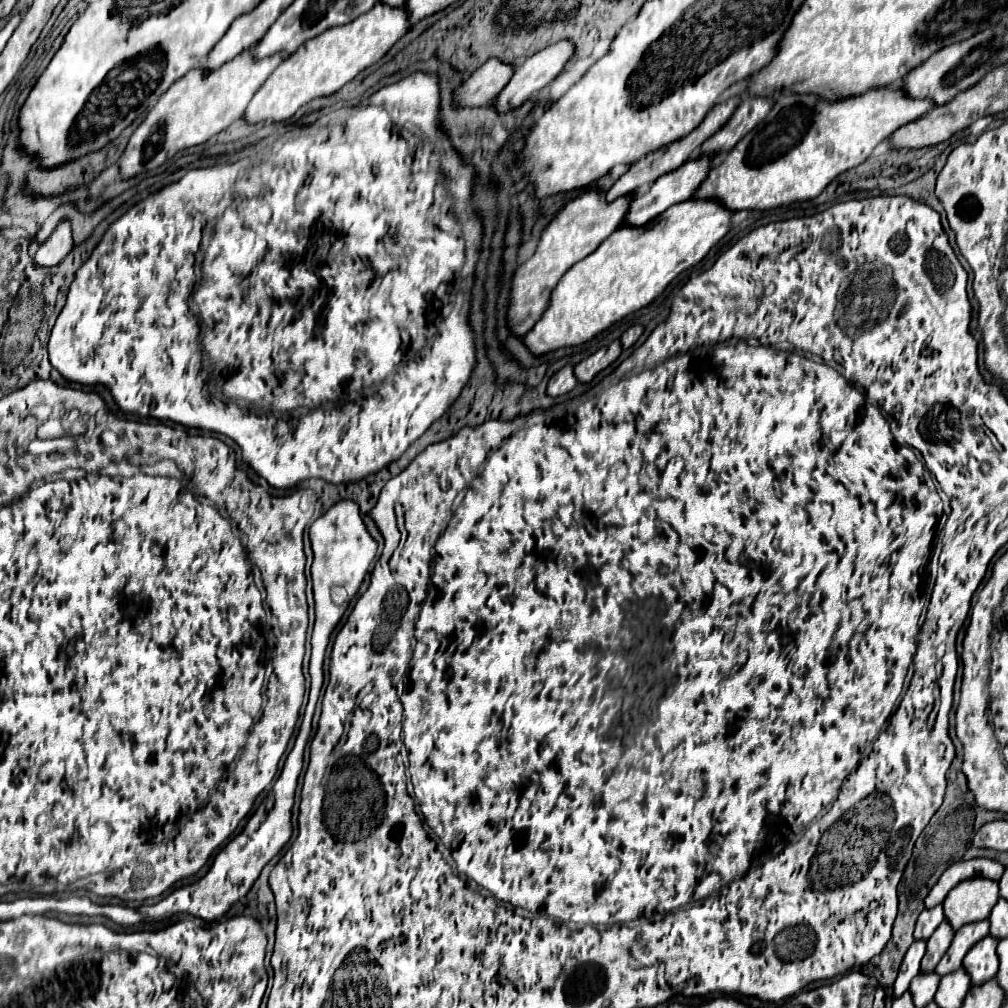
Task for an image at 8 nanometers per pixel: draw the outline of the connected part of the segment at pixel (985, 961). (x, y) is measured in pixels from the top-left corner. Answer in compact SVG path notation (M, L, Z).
M985 937L985 941L979 941L969 953L965 955L963 969L971 977L973 985L983 985L991 981L997 975L999 969L999 957L997 957L997 939Z

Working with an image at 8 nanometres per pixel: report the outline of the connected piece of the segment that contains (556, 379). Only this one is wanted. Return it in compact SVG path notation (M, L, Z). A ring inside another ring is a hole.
M567 365L567 367L563 367L561 371L557 371L557 373L549 379L549 383L547 383L547 395L549 395L549 397L565 395L565 393L569 393L575 385L577 385L577 379L575 379L575 375L573 375L573 367Z

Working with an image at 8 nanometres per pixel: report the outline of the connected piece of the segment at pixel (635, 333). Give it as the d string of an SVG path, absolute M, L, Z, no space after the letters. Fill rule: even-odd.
M641 325L629 327L629 329L623 333L623 337L621 337L621 347L623 347L623 349L633 347L633 345L637 343L637 339L641 337L641 333L643 333L643 327L641 327Z

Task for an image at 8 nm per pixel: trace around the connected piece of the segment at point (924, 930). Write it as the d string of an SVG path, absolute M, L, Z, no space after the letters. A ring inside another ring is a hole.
M937 905L937 907L933 907L933 909L925 909L925 911L919 915L919 919L917 919L913 937L915 937L917 941L919 941L919 939L927 941L927 939L933 935L933 931L941 925L943 919L945 919L945 917L943 917L943 907L941 907L941 905Z

